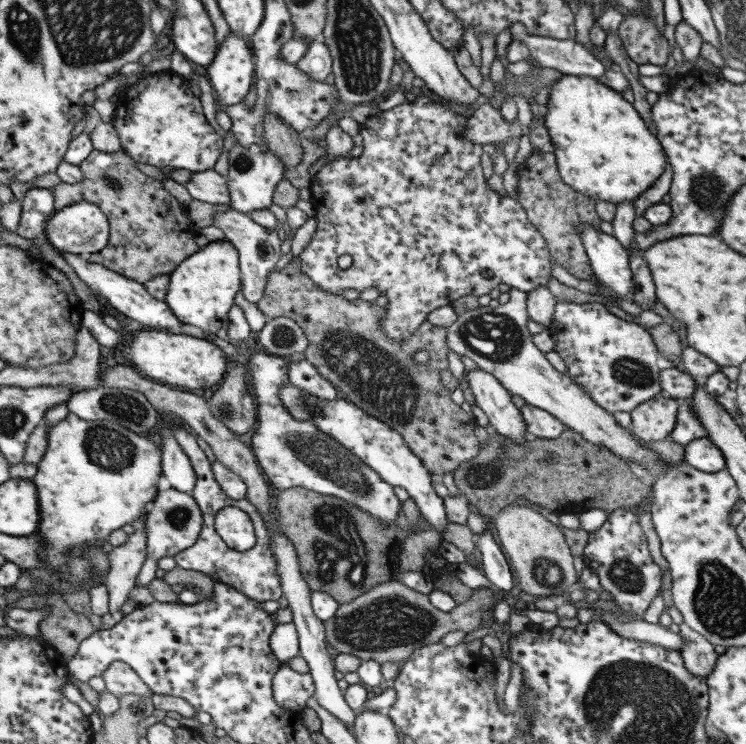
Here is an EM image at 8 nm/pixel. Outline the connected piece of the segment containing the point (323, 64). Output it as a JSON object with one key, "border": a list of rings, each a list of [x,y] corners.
{"border":[[[313,39],[305,55],[295,64],[297,71],[305,73],[309,79],[323,83],[325,77],[331,74],[331,60],[325,45],[318,39]]]}

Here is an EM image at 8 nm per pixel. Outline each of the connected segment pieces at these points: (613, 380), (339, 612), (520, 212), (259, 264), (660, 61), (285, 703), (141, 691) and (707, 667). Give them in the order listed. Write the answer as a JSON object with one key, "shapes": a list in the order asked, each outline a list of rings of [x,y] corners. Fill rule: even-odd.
{"shapes":[[[[556,300],[548,329],[550,334],[555,336],[552,350],[563,360],[570,379],[582,386],[591,400],[608,413],[630,413],[638,404],[662,395],[658,383],[660,370],[655,365],[657,351],[651,335],[640,325],[622,320],[607,311],[606,305],[597,302],[577,304]]],[[[393,579],[372,586],[351,602],[338,605],[333,616],[322,622],[325,641],[333,654],[352,654],[361,661],[374,660],[379,664],[400,664],[413,650],[440,641],[445,634],[475,631],[482,621],[481,614],[492,610],[496,596],[500,595],[500,591],[494,593],[487,587],[477,587],[465,602],[455,605],[451,612],[441,612],[428,601],[426,594],[413,591]]],[[[417,90],[417,98],[414,101],[402,103],[391,109],[381,111],[376,115],[369,117],[362,125],[359,125],[359,135],[362,138],[362,153],[357,158],[343,157],[333,159],[322,165],[319,170],[310,179],[310,203],[315,211],[314,220],[316,224],[315,231],[308,244],[298,255],[298,263],[300,271],[309,277],[311,283],[319,289],[323,289],[323,293],[342,295],[347,289],[356,290],[359,294],[365,289],[377,289],[378,294],[387,298],[384,306],[385,316],[380,320],[381,332],[391,340],[406,340],[412,336],[413,331],[426,320],[426,316],[439,308],[440,306],[450,305],[453,300],[472,294],[473,296],[481,296],[489,294],[499,284],[505,284],[510,288],[519,290],[525,294],[545,286],[548,282],[549,272],[551,272],[550,254],[543,237],[537,229],[527,220],[525,211],[517,200],[503,195],[499,197],[495,191],[491,191],[485,182],[479,165],[479,157],[483,153],[481,145],[471,143],[463,137],[462,130],[466,125],[468,117],[453,112],[445,103],[433,97],[423,90]],[[339,256],[351,256],[351,265],[345,269],[339,269],[337,266],[337,258]],[[483,268],[491,270],[492,276],[489,280],[481,277]]],[[[233,209],[213,213],[212,225],[223,232],[224,239],[229,241],[238,252],[240,290],[244,299],[250,303],[257,302],[265,287],[265,277],[279,260],[281,233],[276,228],[268,229],[253,222],[245,213]]],[[[623,14],[623,21],[617,27],[623,49],[627,57],[635,65],[652,64],[663,68],[667,57],[671,56],[676,65],[682,63],[684,56],[677,45],[670,47],[667,41],[659,34],[654,26],[653,18],[649,20],[641,15],[629,16]]],[[[284,663],[271,678],[273,701],[283,709],[299,713],[305,701],[314,693],[314,684],[309,672],[298,673]]],[[[113,661],[100,676],[105,690],[117,699],[123,695],[151,696],[149,687],[135,674],[135,671],[124,662]]],[[[685,624],[679,626],[681,638],[684,639],[684,647],[680,650],[683,666],[693,676],[706,678],[713,670],[717,653],[713,651],[713,644],[707,642],[697,632],[691,631]]]]}

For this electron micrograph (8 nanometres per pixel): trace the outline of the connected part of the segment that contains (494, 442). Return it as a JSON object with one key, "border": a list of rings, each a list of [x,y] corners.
{"border":[[[567,428],[553,439],[537,438],[527,434],[522,446],[497,431],[491,432],[478,453],[465,463],[458,464],[457,468],[451,470],[451,474],[457,490],[466,496],[468,506],[477,514],[491,518],[494,518],[509,503],[514,502],[522,492],[530,497],[531,503],[541,505],[546,510],[577,514],[590,509],[611,513],[616,508],[624,508],[625,505],[637,505],[652,492],[652,488],[643,484],[622,458],[615,456],[600,444],[586,442],[581,435]]]}

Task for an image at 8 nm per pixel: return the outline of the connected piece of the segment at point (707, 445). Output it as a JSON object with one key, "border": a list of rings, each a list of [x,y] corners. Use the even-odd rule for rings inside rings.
{"border":[[[701,437],[683,445],[682,460],[701,472],[717,472],[725,469],[721,451],[707,438]]]}

